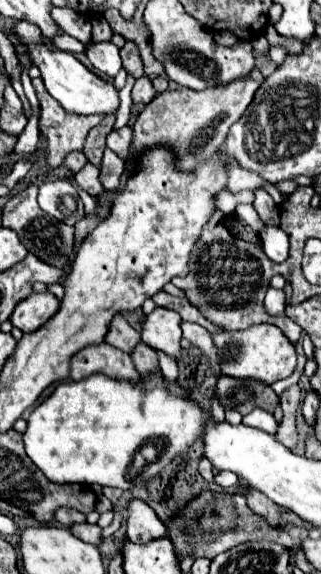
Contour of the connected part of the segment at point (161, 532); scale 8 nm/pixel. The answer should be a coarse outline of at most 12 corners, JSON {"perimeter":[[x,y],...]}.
{"perimeter":[[141,500],[129,502],[125,526],[135,544],[167,536]]}

